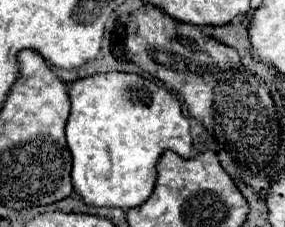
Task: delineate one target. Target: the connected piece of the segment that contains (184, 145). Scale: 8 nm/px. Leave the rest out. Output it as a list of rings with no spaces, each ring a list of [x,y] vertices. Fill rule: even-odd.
[[[110,71],[78,79],[70,85],[70,101],[72,111],[66,125],[66,139],[72,153],[72,183],[86,205],[120,207],[126,211],[140,207],[152,195],[156,165],[162,151],[170,149],[184,159],[194,155],[190,123],[182,113],[178,97],[168,87],[158,87],[154,81],[148,81],[136,73]]]

